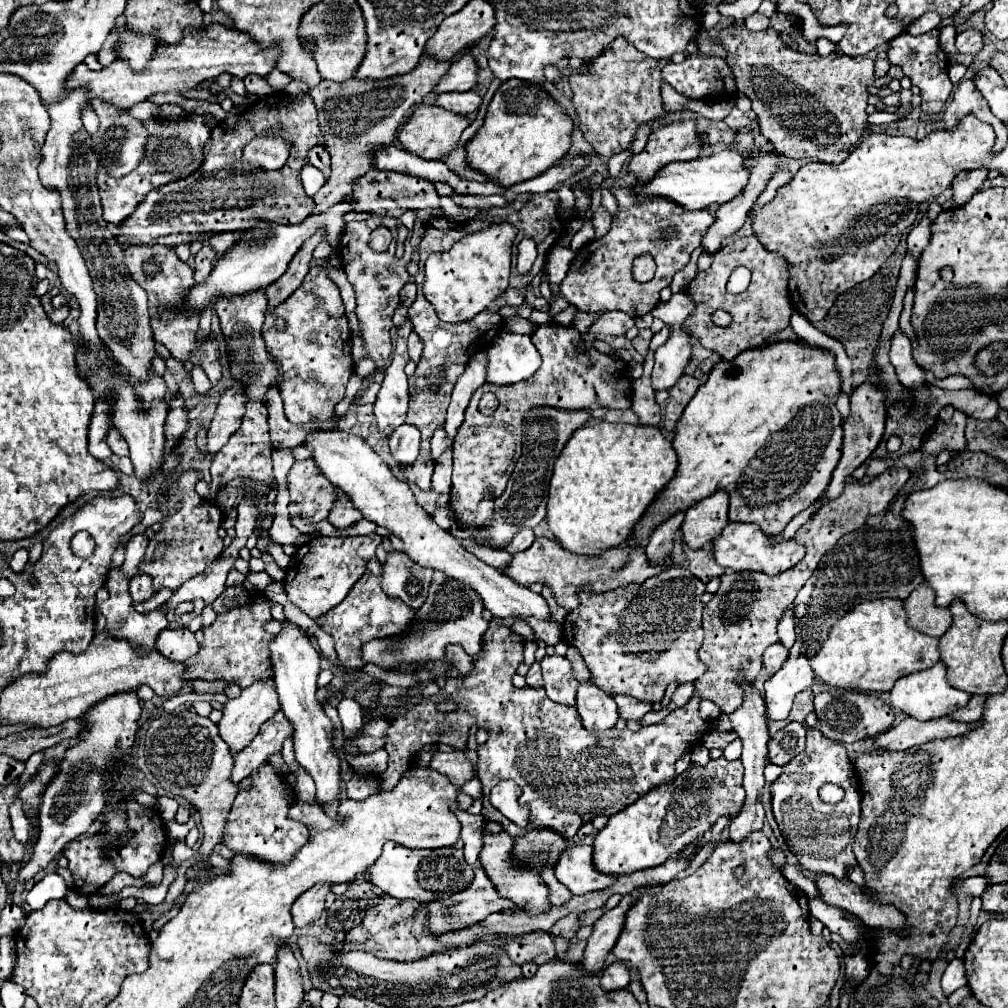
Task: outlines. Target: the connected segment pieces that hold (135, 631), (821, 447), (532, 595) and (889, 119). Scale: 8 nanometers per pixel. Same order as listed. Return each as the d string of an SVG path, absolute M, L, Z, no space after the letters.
M120 570L108 572L106 586L108 586L110 598L104 602L98 602L98 610L106 616L106 632L110 634L110 638L126 640L136 648L144 648L146 652L152 652L156 646L156 634L160 634L160 630L164 630L164 628L168 628L168 620L164 618L164 610L156 608L156 610L146 612L146 614L136 612L132 606L132 598L128 594L128 578Z
M780 340L746 350L730 362L718 362L676 424L676 438L672 442L678 454L676 476L650 506L640 526L636 526L632 542L636 546L646 544L650 532L672 516L674 510L686 510L716 490L726 490L732 496L732 522L756 522L768 536L780 534L798 512L824 494L840 460L842 416L836 408L840 388L842 378L834 364L834 354L802 342Z
M330 430L330 432L310 434L306 438L304 446L314 450L316 466L322 470L322 474L336 488L340 488L342 492L348 494L348 498L362 512L364 518L376 522L378 526L388 528L392 534L396 534L404 542L404 552L416 564L440 570L440 572L448 574L450 578L456 578L460 584L476 590L484 600L484 608L490 610L494 618L522 616L526 620L528 616L536 616L540 620L550 620L550 608L540 594L528 590L526 586L512 582L512 578L504 576L500 570L478 560L448 530L442 530L430 518L430 514L414 502L414 494L408 488L408 484L394 478L390 468L366 444L366 440L362 440L360 436L354 436L350 432Z
M874 112L869 115L868 122L871 125L882 125L896 122L901 118L895 113L888 112Z

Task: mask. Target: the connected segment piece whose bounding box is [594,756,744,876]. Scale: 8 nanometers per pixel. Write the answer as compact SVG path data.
M724 756L718 760L710 760L708 766L692 766L688 772L676 776L672 784L662 784L654 790L650 790L644 798L636 800L626 810L610 816L608 826L600 830L594 838L594 866L602 874L632 874L644 868L652 868L658 864L664 864L668 858L682 852L688 844L692 844L696 838L700 838L720 816L736 816L744 802L744 788L742 788L742 762L728 762Z

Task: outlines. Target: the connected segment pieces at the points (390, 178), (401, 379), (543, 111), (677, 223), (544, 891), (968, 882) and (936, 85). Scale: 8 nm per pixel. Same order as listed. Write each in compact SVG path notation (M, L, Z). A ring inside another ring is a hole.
M376 168L354 182L352 196L354 196L352 202L354 202L356 212L370 212L376 216L400 218L404 212L414 210L418 220L426 222L432 214L436 214L440 210L438 194L436 194L436 188L432 182L426 182L426 180L414 178L414 176L406 176L406 174L398 174L398 172L380 172Z
M406 322L398 328L398 340L394 346L392 364L384 370L384 382L374 402L374 416L378 428L390 436L400 424L406 420L408 410L408 376L404 374L404 366L408 362L406 352L406 336L412 332L412 324Z
M506 80L496 90L482 128L466 146L468 162L500 186L512 186L556 166L570 150L572 130L572 118L554 102L544 86L524 80Z
M614 192L614 198L618 210L612 216L610 232L576 254L564 282L560 284L560 296L588 314L622 310L638 318L654 310L660 300L660 290L666 288L672 282L672 276L690 262L692 252L700 246L702 236L714 218L708 210L686 210L664 198L650 198L642 204L638 204L630 192ZM644 252L654 256L658 268L650 282L638 284L632 278L632 262Z
M500 832L500 834L484 834L482 842L484 842L484 846L480 850L480 864L484 866L484 872L488 874L488 878L496 886L498 894L502 898L512 900L518 908L526 910L528 914L548 912L552 908L550 890L548 890L548 886L546 886L546 882L544 882L540 872L536 872L536 870L532 870L528 866L520 866L518 862L512 860L514 838L508 832Z
M976 876L976 878L966 878L966 880L962 880L962 892L966 892L966 894L972 894L972 896L982 896L982 892L986 890L986 886L988 886L988 878L984 878L984 876Z
M938 28L920 34L920 36L912 36L912 34L900 34L898 38L894 38L888 46L888 62L892 66L900 66L904 70L904 76L908 76L912 80L914 86L920 88L920 96L922 96L922 110L928 114L938 114L942 112L950 92L952 92L952 82L948 77L947 65L942 58L940 46L938 46Z

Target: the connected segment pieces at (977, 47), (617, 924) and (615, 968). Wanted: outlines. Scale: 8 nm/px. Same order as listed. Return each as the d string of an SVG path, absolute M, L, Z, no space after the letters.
M968 28L956 36L956 48L962 54L978 54L982 50L982 34L974 28Z
M646 884L640 890L634 890L632 894L622 896L620 904L612 910L608 910L596 924L594 924L594 932L588 938L588 946L584 950L584 962L582 966L588 972L600 972L604 968L606 956L610 954L610 950L616 946L616 940L620 936L620 932L624 930L624 922L626 922L626 914L628 910L640 900L640 896L652 888L654 884Z
M614 962L614 964L610 964L604 972L602 972L602 988L604 990L608 990L608 992L612 992L612 990L622 990L622 988L626 988L628 986L628 982L630 982L630 970L628 970L628 966L624 966L624 964L620 964L620 962Z

